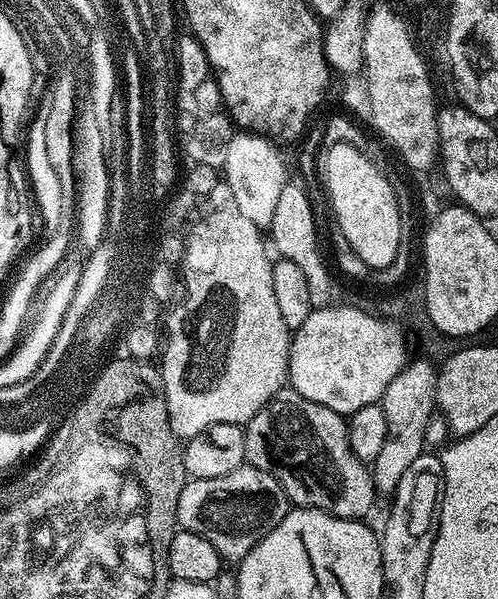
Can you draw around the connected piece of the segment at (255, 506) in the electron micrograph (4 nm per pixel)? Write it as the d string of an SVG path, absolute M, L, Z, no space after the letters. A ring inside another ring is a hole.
M244 463L236 471L228 471L228 475L216 475L216 479L187 480L178 500L178 525L196 535L204 535L216 547L223 562L240 563L291 508L286 492L272 475Z

